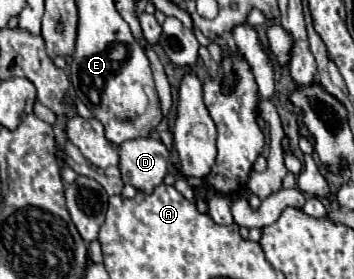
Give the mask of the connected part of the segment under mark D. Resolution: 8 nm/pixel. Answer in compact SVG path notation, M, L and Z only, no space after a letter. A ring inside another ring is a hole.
M137 137L119 145L119 169L125 183L151 191L167 175L169 151L157 137Z

